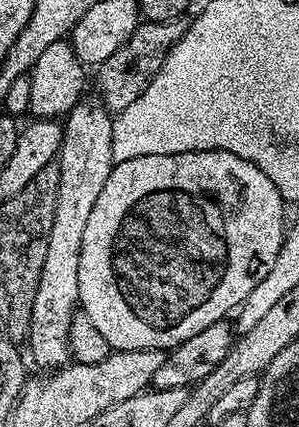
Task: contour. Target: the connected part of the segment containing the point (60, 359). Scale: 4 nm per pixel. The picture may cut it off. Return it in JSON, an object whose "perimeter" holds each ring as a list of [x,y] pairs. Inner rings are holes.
{"perimeter":[[[80,101],[65,116],[62,129],[62,148],[56,160],[60,169],[60,193],[56,193],[56,217],[52,217],[52,230],[48,233],[48,253],[44,253],[44,269],[40,269],[40,285],[32,301],[28,348],[38,367],[57,369],[71,362],[68,345],[68,325],[79,310],[80,249],[84,245],[84,228],[88,226],[88,213],[96,205],[96,197],[104,190],[104,181],[114,168],[112,157],[111,112],[101,102]]]}

